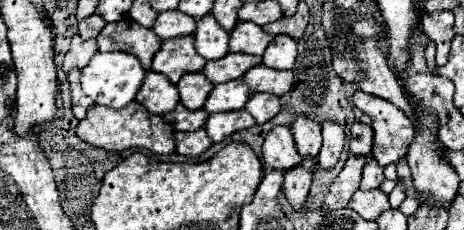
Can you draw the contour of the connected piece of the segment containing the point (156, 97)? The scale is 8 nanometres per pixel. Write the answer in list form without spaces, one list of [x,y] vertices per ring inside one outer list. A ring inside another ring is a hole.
[[[147,71],[143,85],[135,95],[135,101],[139,101],[149,113],[163,115],[175,109],[175,105],[179,103],[179,93],[177,87],[171,85],[167,77],[163,77],[163,73]]]

